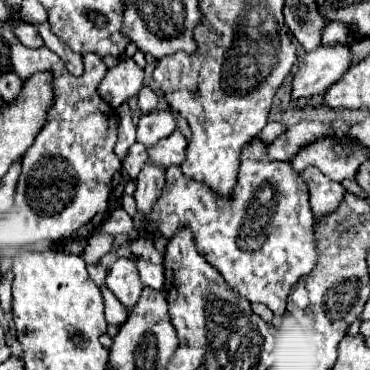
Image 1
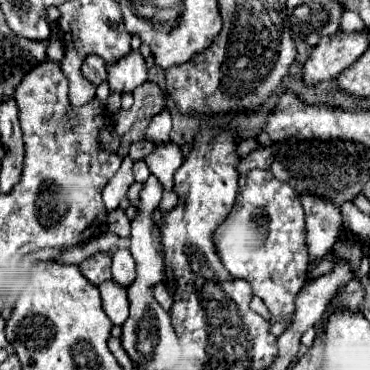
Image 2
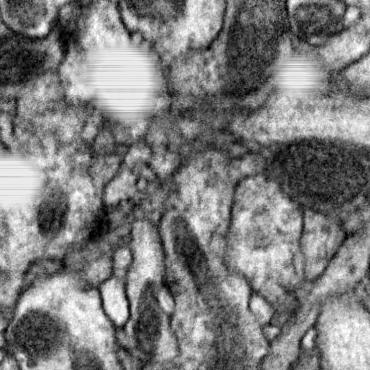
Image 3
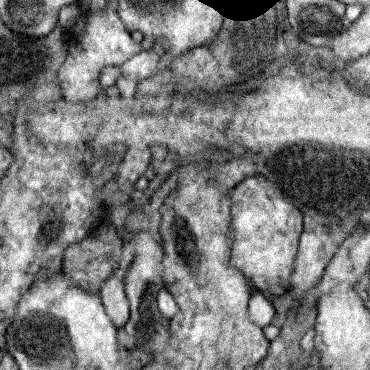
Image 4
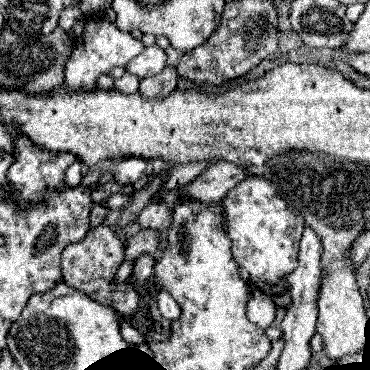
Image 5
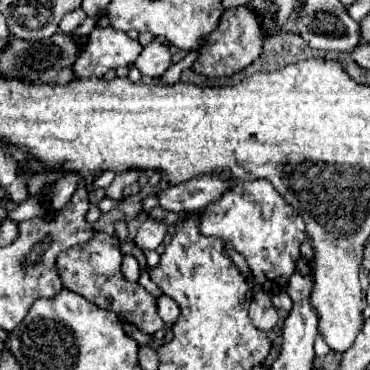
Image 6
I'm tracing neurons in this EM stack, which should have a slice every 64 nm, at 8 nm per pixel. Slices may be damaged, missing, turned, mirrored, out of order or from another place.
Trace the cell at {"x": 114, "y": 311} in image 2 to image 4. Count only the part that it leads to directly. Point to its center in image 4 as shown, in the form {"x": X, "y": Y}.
{"x": 117, "y": 304}

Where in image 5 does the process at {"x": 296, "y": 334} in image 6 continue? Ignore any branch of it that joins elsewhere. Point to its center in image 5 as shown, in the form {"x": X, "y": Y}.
{"x": 299, "y": 326}

